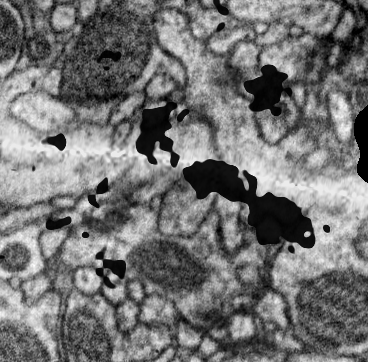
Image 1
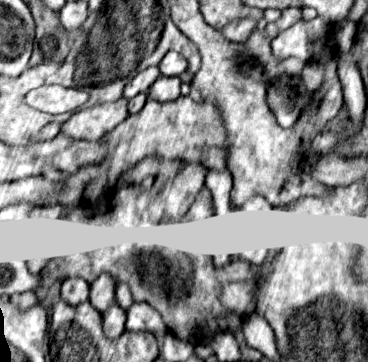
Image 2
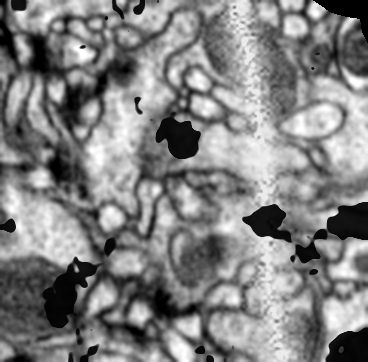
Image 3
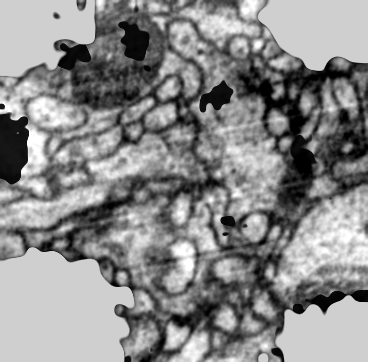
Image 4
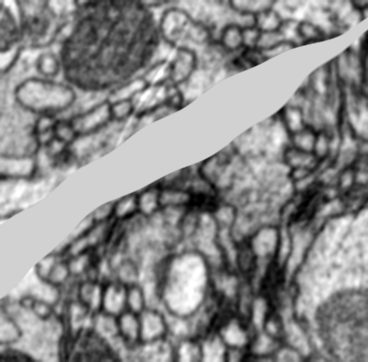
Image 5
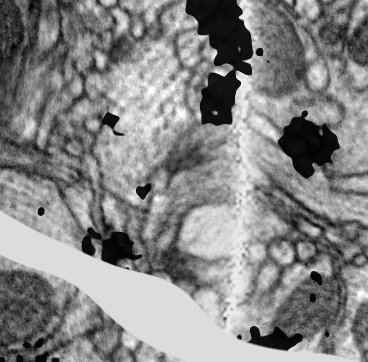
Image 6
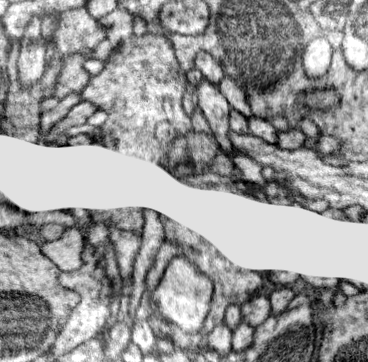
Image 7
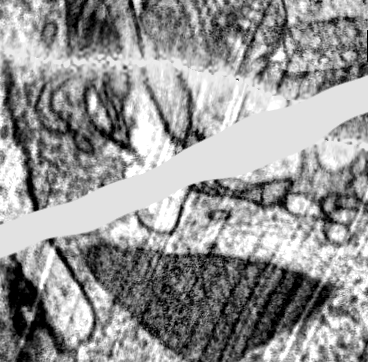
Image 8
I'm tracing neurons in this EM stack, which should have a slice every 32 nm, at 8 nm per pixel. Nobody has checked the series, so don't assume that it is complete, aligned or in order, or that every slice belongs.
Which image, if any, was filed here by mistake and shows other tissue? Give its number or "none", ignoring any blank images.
8

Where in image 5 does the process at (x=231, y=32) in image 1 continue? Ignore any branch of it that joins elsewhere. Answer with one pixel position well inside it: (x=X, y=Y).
(x=232, y=39)

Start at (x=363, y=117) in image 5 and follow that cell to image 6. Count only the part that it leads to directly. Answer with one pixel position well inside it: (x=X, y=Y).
(x=47, y=25)

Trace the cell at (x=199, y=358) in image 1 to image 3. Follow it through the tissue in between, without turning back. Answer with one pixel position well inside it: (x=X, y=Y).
(x=181, y=349)

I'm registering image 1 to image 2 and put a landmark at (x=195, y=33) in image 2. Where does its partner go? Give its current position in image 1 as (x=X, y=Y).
(x=182, y=50)

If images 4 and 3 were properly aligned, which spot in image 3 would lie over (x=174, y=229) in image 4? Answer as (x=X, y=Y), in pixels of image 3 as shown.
(x=192, y=220)

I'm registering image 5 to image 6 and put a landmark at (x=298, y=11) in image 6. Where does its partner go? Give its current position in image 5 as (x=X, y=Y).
(x=72, y=8)

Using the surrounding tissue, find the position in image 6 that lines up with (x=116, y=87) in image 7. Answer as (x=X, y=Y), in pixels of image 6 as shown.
(x=114, y=93)

